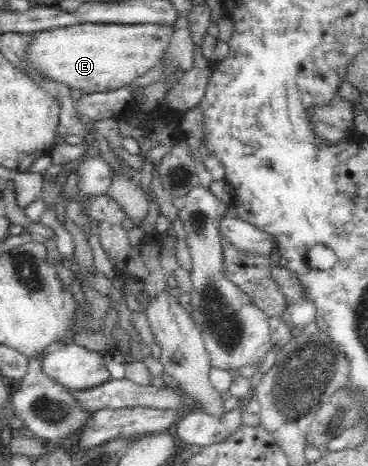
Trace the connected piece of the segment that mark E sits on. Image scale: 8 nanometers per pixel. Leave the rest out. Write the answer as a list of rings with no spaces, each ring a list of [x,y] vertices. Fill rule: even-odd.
[[[163,22],[148,24],[80,23],[37,32],[27,47],[27,58],[29,58],[29,64],[35,66],[39,72],[47,74],[47,77],[53,78],[55,81],[65,83],[70,88],[79,89],[84,94],[107,92],[131,85],[137,77],[149,73],[151,69],[159,65],[163,55],[167,53],[172,33],[173,25],[163,24]]]

